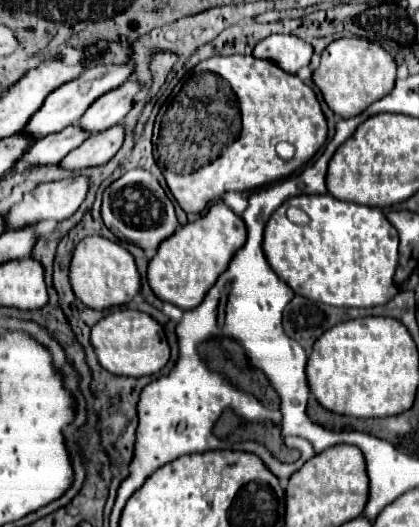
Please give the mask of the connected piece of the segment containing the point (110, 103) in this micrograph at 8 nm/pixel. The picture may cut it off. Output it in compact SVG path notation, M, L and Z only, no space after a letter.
M129 78L117 90L111 90L109 94L103 94L101 98L97 98L97 102L93 102L93 106L89 106L89 110L81 118L79 126L97 134L101 130L107 130L123 122L123 118L135 104L135 94L141 88L143 84L137 82L137 78Z

